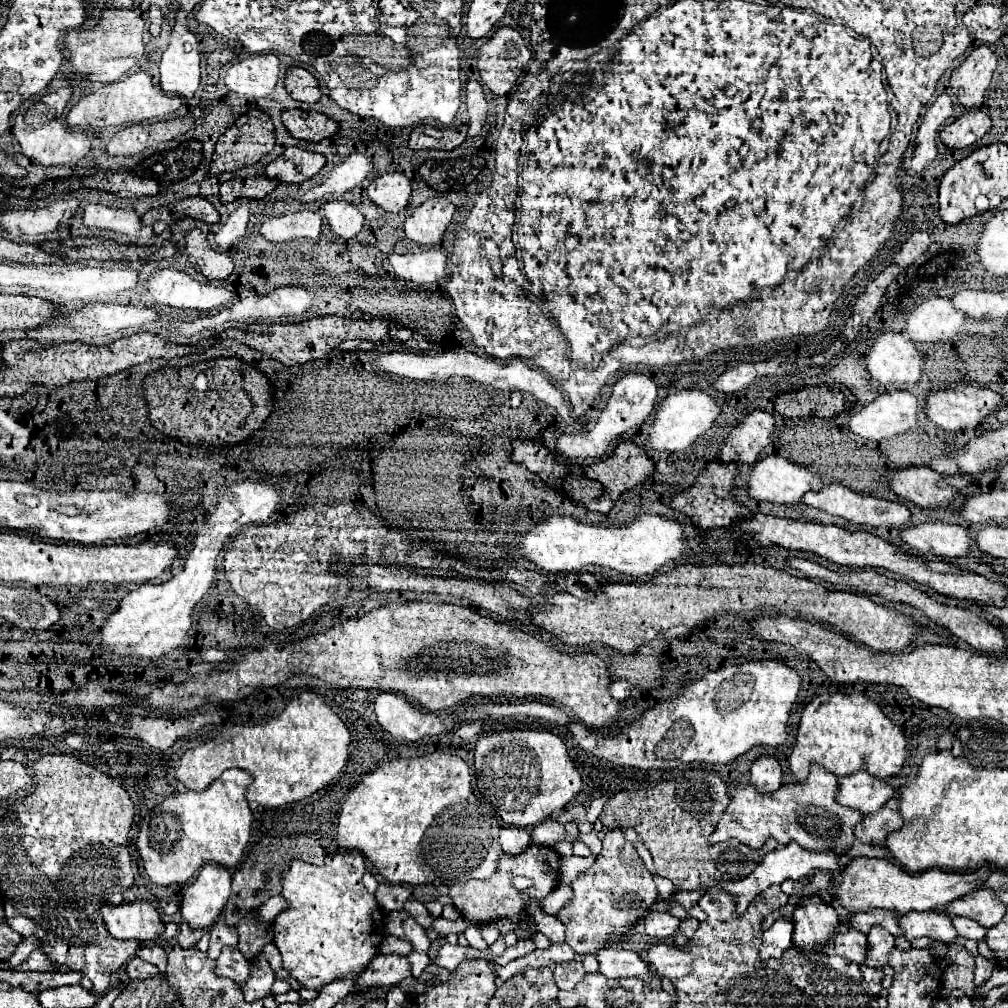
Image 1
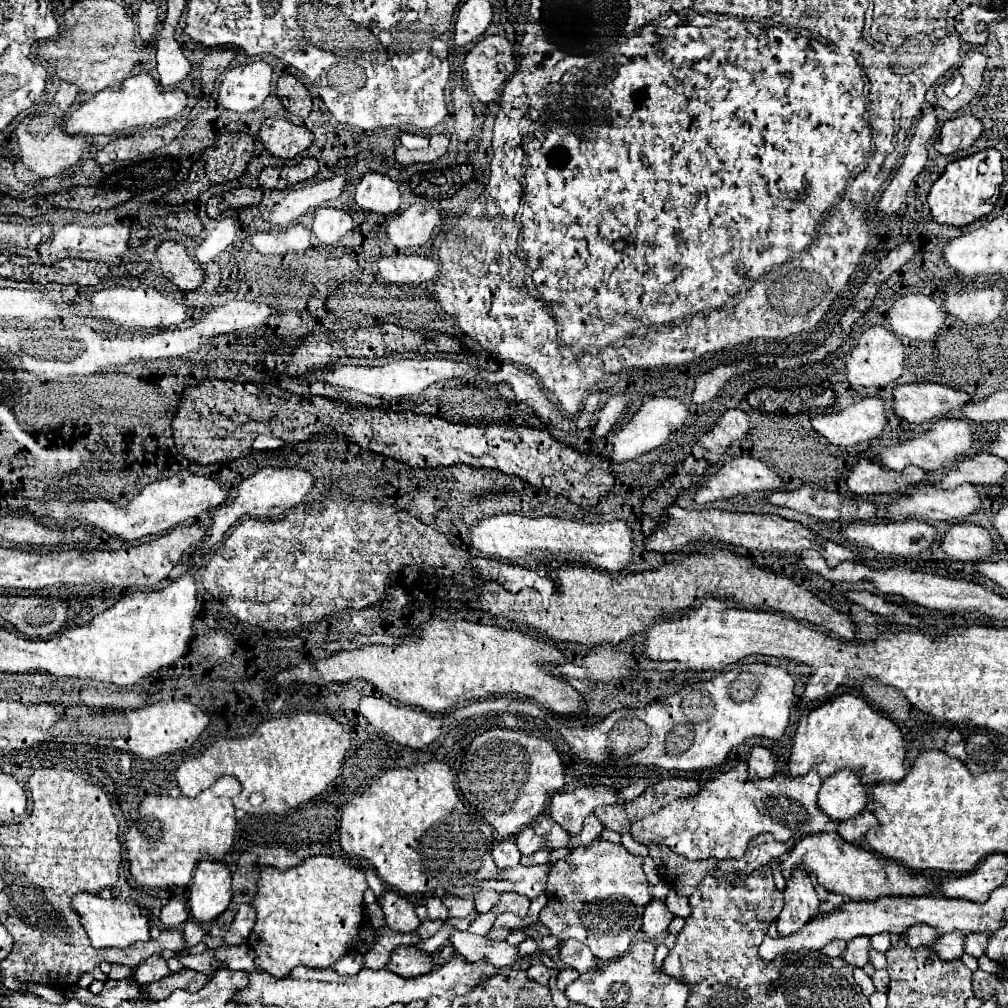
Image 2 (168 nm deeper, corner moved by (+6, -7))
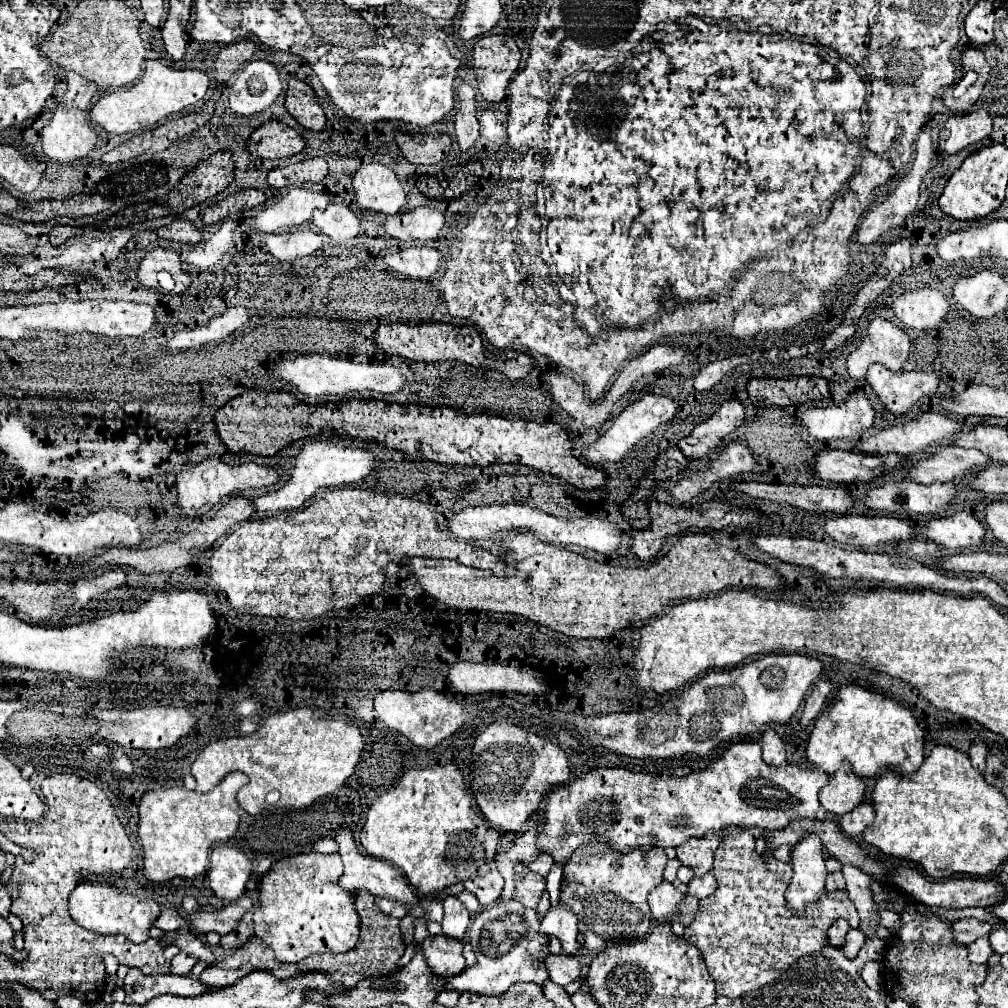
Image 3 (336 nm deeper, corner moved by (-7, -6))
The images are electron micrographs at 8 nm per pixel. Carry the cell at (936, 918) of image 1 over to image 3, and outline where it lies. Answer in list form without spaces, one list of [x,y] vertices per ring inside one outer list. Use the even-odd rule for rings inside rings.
[[[982,936],[976,942],[968,944],[968,958],[970,958],[970,962],[974,962],[974,964],[988,964],[990,956],[992,956],[992,948],[990,948],[990,942],[988,942],[988,936]]]

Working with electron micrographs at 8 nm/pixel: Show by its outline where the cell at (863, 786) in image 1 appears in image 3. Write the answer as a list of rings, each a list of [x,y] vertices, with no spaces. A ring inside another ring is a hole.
[[[842,762],[842,766],[830,776],[828,784],[820,790],[820,804],[826,812],[842,816],[862,802],[864,790],[864,782],[852,772],[850,764]]]

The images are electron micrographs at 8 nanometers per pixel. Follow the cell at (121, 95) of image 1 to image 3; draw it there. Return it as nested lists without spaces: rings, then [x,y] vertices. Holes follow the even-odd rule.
[[[150,60],[146,62],[140,78],[132,84],[128,82],[128,86],[120,88],[114,94],[108,94],[104,98],[100,98],[94,108],[90,110],[90,118],[96,126],[102,126],[106,132],[110,134],[130,134],[130,132],[138,132],[144,130],[144,118],[146,122],[152,120],[152,126],[162,124],[166,118],[180,114],[182,110],[194,106],[196,102],[200,102],[204,98],[204,94],[208,92],[208,76],[202,70],[192,70],[192,68],[172,68],[162,64],[160,60]]]

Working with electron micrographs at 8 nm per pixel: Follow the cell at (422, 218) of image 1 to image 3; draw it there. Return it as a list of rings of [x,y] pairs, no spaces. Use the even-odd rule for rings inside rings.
[[[420,206],[410,212],[400,212],[388,216],[384,228],[390,236],[408,242],[408,244],[424,244],[434,240],[434,230],[440,230],[444,224],[444,214],[440,210]]]

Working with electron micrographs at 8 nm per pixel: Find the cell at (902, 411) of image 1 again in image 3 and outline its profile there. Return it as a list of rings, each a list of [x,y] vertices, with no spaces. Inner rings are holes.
[[[850,396],[846,402],[824,408],[810,408],[802,414],[802,424],[818,440],[850,438],[858,440],[874,424],[874,408],[866,396]]]

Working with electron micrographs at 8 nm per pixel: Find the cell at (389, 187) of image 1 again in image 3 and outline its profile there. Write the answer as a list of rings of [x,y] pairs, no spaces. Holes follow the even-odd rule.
[[[376,162],[362,164],[354,174],[352,186],[354,186],[356,202],[366,210],[394,215],[398,214],[406,204],[406,194],[396,174],[384,164],[376,164]]]

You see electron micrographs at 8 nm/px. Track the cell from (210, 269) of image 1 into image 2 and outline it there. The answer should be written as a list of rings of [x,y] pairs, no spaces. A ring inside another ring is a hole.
[[[163,241],[157,249],[157,257],[165,277],[169,277],[171,283],[177,285],[179,289],[191,291],[203,283],[205,279],[203,267],[189,257],[187,249],[181,243]]]

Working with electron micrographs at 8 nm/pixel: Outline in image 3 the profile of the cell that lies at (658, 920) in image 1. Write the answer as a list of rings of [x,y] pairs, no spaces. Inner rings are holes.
[[[662,880],[660,886],[656,886],[652,890],[652,894],[648,894],[648,904],[650,904],[652,916],[656,920],[672,918],[674,914],[678,914],[678,902],[682,898],[684,898],[682,892],[678,892],[668,880]]]

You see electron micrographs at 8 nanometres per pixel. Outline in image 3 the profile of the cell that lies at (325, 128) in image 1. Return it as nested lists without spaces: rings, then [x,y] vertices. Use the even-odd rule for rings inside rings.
[[[268,120],[246,140],[246,150],[256,158],[288,158],[304,148],[304,138],[280,120]]]

